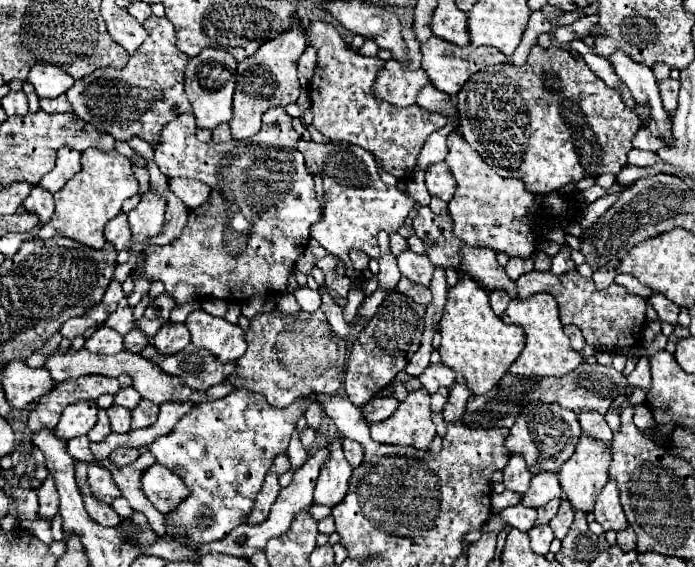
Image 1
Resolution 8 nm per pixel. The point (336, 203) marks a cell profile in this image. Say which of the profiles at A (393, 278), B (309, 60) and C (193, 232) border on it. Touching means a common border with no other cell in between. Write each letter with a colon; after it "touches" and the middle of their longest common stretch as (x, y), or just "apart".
A: touches (378, 243)
B: apart
C: touches (303, 157)

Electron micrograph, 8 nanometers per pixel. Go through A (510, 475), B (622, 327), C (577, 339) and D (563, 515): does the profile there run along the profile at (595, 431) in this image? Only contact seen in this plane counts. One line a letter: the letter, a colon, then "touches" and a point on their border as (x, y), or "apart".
A: apart
B: apart
C: apart
D: apart

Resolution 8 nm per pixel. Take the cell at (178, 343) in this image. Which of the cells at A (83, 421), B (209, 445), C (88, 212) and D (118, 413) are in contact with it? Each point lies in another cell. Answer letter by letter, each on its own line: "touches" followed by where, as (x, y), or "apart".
A: apart
B: apart
C: apart
D: apart

